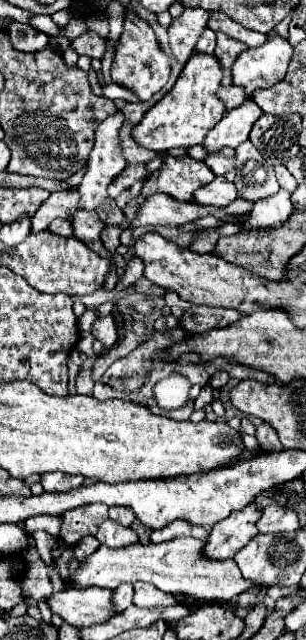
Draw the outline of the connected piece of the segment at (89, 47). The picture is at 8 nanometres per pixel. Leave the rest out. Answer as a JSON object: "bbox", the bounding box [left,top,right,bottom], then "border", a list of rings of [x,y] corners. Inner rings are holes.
{"bbox":[72,34,106,60],"border":[[[82,34],[82,36],[78,36],[78,38],[72,42],[72,46],[74,46],[74,50],[76,50],[78,54],[86,54],[86,56],[98,58],[98,60],[102,58],[104,48],[106,48],[104,40],[102,40],[98,34]]]}

